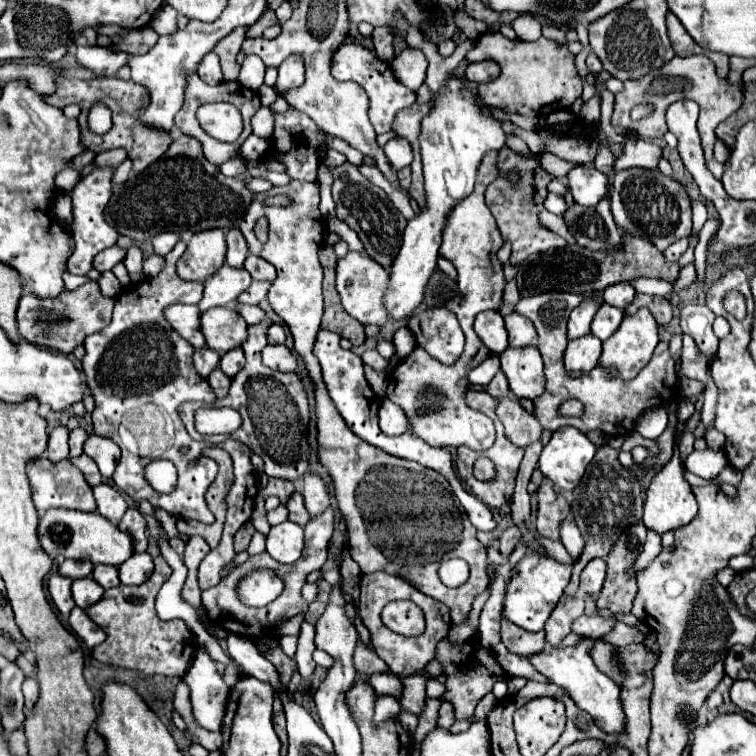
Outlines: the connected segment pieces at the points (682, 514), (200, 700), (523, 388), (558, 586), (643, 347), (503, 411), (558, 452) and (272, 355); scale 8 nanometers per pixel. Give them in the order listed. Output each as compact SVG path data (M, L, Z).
M674 452L672 460L654 476L654 480L652 480L650 488L646 490L646 494L648 494L648 498L644 502L644 524L648 528L656 528L656 532L660 532L660 534L664 534L666 530L674 530L682 524L688 524L698 512L696 498L692 496L692 488L686 482L684 472L682 472L678 452Z
M200 644L190 668L182 676L182 682L190 690L190 700L198 724L206 730L218 732L226 712L226 700L230 688L224 684L204 644Z
M506 348L500 362L516 400L536 400L544 394L544 364L538 348Z
M528 552L512 570L512 578L506 584L504 594L504 606L502 606L502 618L510 620L518 628L526 632L540 632L556 608L558 600L564 594L564 588L568 586L572 576L572 564L562 564L554 560L550 554L540 552Z
M640 308L640 312L636 312L632 316L624 316L624 320L620 324L620 332L616 332L616 336L612 336L612 340L606 340L602 344L602 356L600 356L598 364L604 370L612 368L616 372L616 376L620 376L622 380L632 380L632 376L638 376L638 372L652 358L656 344L658 344L658 324L646 308Z
M510 396L500 400L498 402L498 408L496 408L496 414L500 418L500 422L504 424L506 428L506 438L524 448L536 440L540 440L540 434L542 434L542 426L538 424L538 420L528 414L516 400L512 400Z
M560 428L544 446L538 468L546 478L564 492L572 492L580 484L586 466L592 462L600 446L592 444L586 434L576 428Z
M266 346L262 352L262 360L268 368L280 370L280 372L296 372L298 370L298 360L296 356L288 350L288 346Z

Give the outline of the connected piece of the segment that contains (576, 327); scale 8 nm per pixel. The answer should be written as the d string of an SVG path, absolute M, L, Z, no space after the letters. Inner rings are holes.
M592 296L592 298L584 300L578 308L572 310L570 320L568 320L568 340L582 338L590 332L590 322L598 308L600 308L600 298Z

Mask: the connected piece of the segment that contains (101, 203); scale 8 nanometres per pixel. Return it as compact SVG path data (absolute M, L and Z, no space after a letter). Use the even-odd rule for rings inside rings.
M110 166L96 168L92 174L82 178L76 184L76 188L72 190L72 224L70 224L70 228L72 228L72 236L76 240L74 252L68 260L68 272L72 272L72 274L86 276L92 270L94 256L98 252L102 252L104 248L114 246L120 236L116 232L116 228L112 228L104 218L104 210L112 196L112 174L114 174L114 168L110 168Z

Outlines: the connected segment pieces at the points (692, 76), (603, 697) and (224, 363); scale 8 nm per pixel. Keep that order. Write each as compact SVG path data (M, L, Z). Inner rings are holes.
M688 56L688 58L672 58L670 62L666 62L662 68L648 72L642 78L634 78L634 80L626 80L624 82L624 90L616 94L616 102L614 102L614 114L612 114L612 124L614 126L622 126L626 130L634 130L638 136L642 136L644 140L652 140L652 138L662 138L666 134L666 120L664 120L664 112L668 108L668 104L672 104L678 98L690 98L700 106L699 117L697 120L697 129L701 139L704 154L706 154L706 164L710 168L710 172L720 178L724 172L724 166L720 162L714 160L712 156L712 148L716 144L716 126L720 122L724 122L728 116L732 116L740 106L742 106L742 94L744 94L744 82L740 84L730 84L726 78L716 76L716 66L710 58L706 56ZM640 104L650 104L654 110L642 118L642 124L632 122L630 112L634 106Z
M584 638L580 644L572 646L572 648L552 648L550 652L542 652L540 656L532 656L530 664L544 674L546 678L550 678L550 682L562 686L568 696L582 708L586 710L594 724L604 730L606 734L620 734L626 728L626 716L620 704L620 688L606 676L602 674L596 664L592 662L588 650L594 644L594 640Z
M234 348L234 350L230 350L230 352L226 352L224 356L222 356L222 360L220 360L220 368L222 368L222 372L226 374L226 376L236 376L240 370L242 370L242 366L244 366L244 352L242 352L242 348Z

